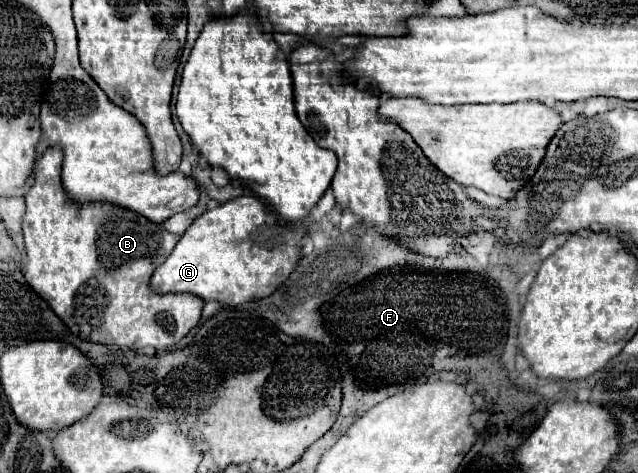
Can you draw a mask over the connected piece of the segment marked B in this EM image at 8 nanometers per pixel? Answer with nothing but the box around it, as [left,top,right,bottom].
[21,147,205,349]

